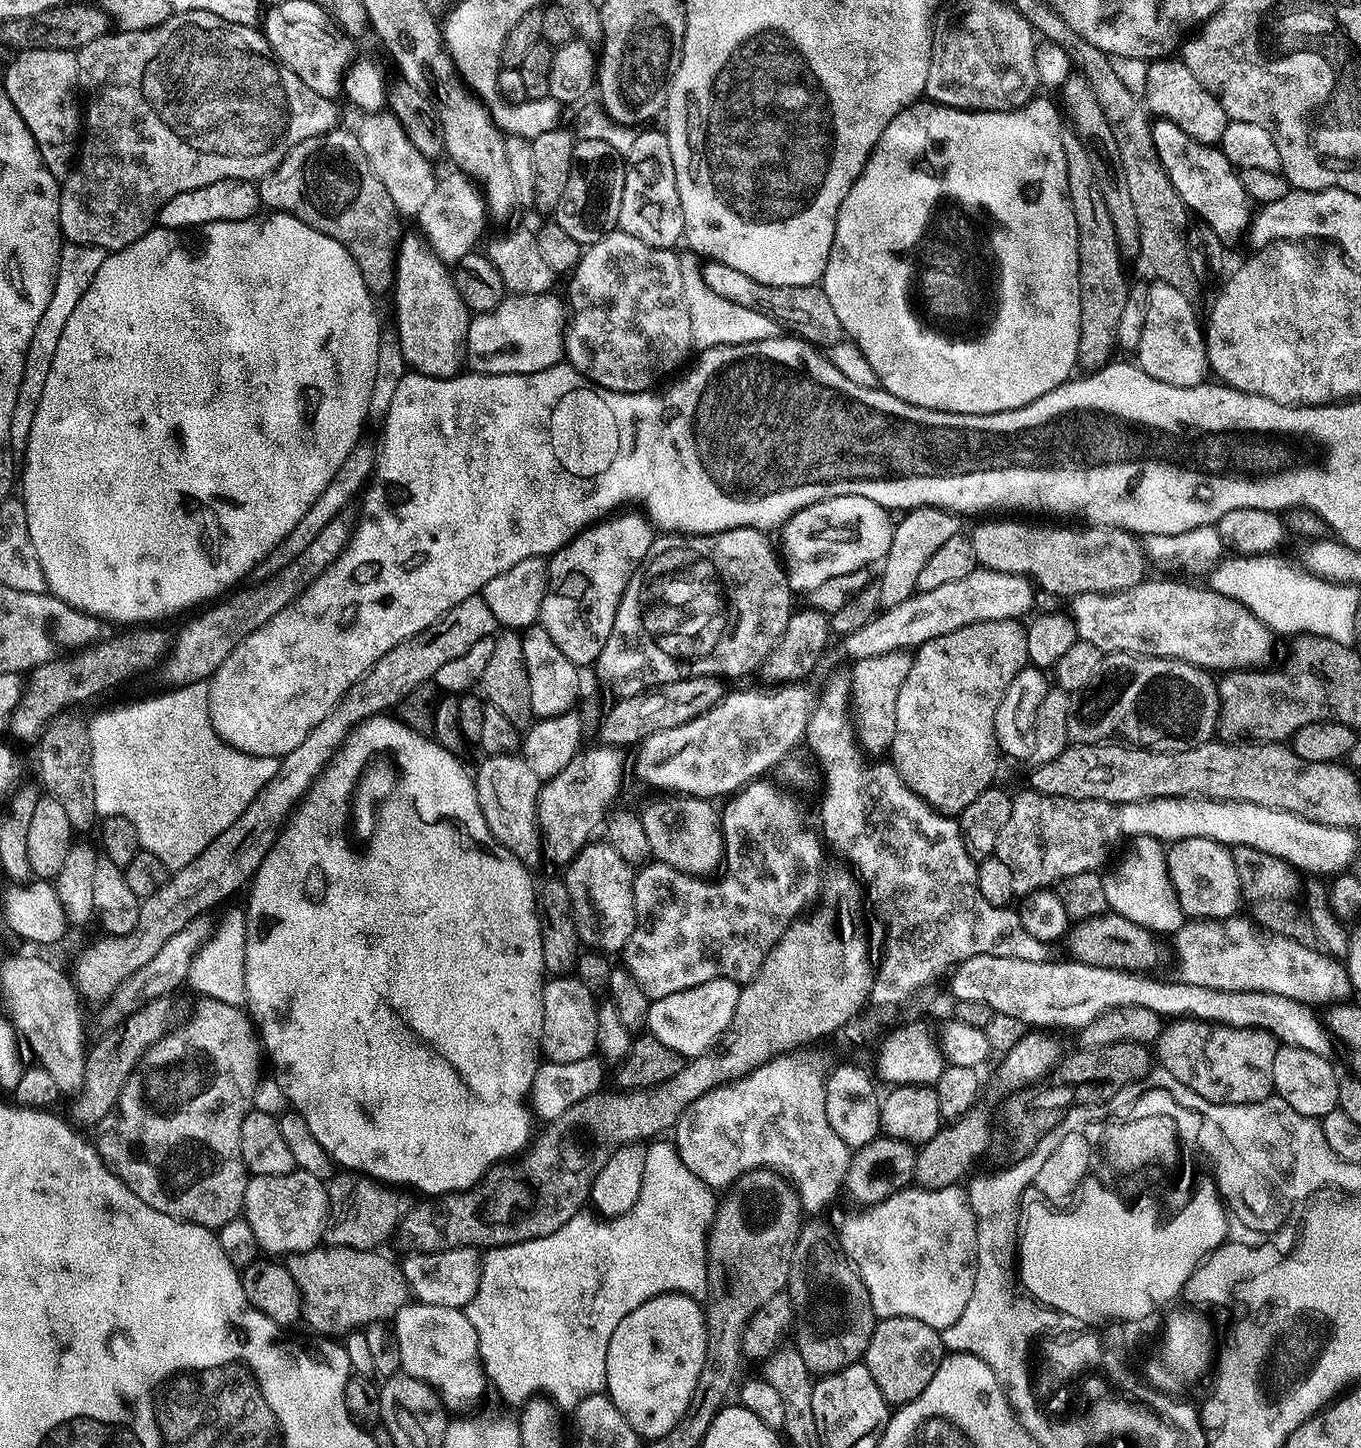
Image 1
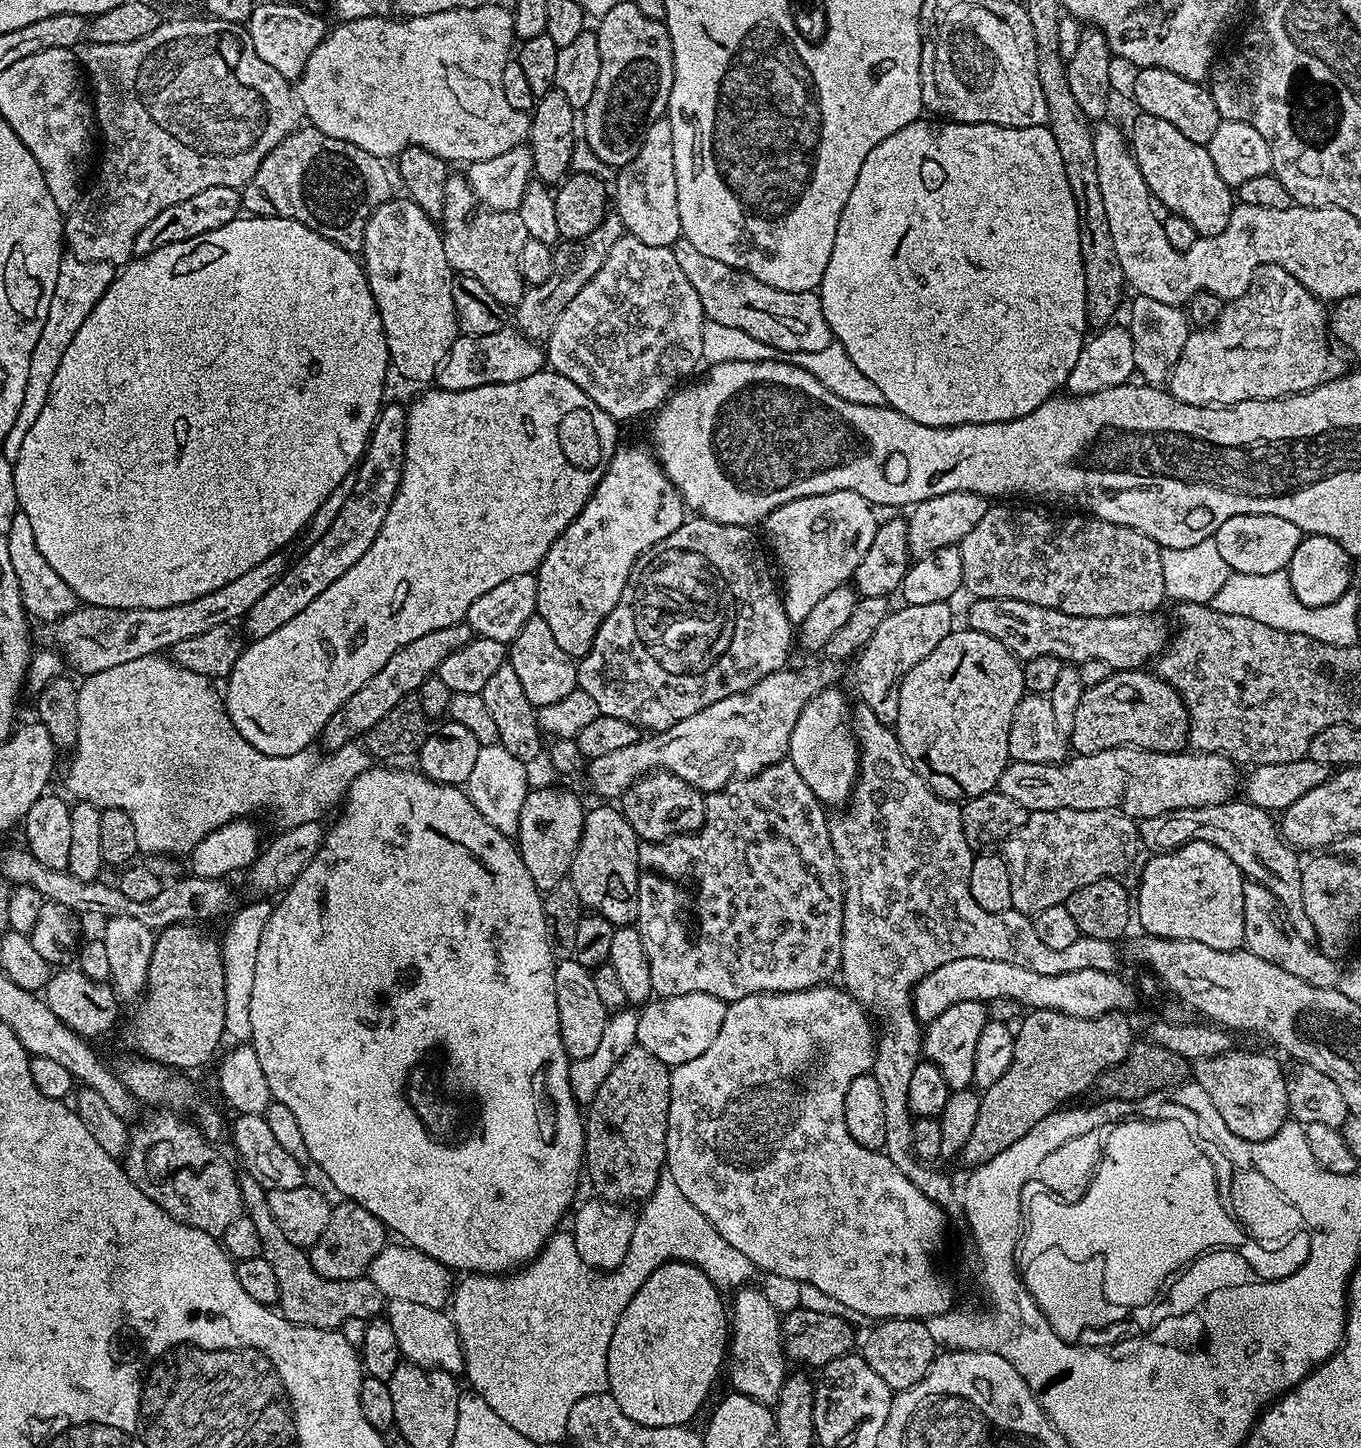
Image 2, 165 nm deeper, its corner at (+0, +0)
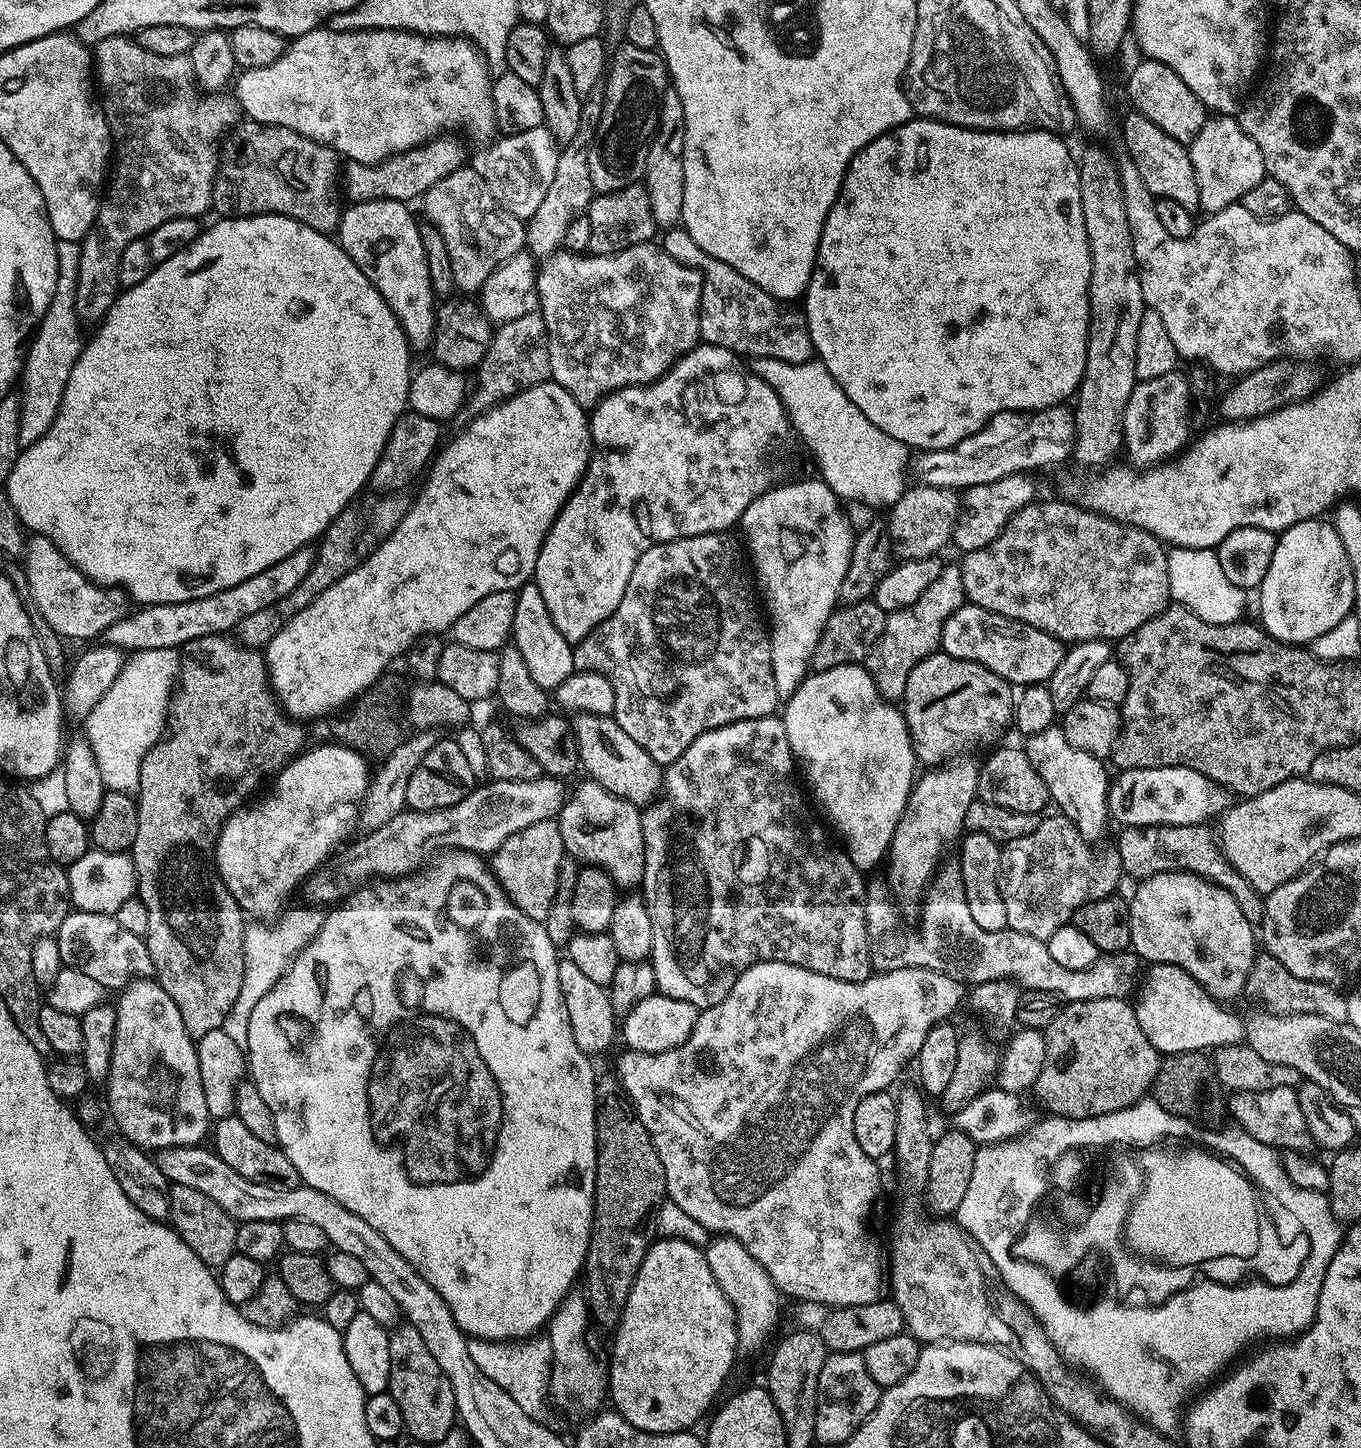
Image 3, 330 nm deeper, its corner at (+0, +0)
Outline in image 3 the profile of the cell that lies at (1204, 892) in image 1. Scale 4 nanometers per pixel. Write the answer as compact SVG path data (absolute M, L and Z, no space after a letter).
M1173 870L1171 872L1159 872L1153 876L1147 876L1146 879L1139 881L1135 885L1136 893L1130 896L1128 909L1130 910L1130 938L1132 939L1131 951L1139 957L1141 961L1147 962L1149 965L1158 963L1176 964L1182 970L1186 970L1187 974L1192 975L1206 991L1219 1002L1226 1002L1247 989L1248 975L1252 969L1252 963L1258 951L1258 932L1250 922L1246 922L1246 914L1242 914L1242 910L1238 910L1238 902L1234 902L1234 898L1222 886L1215 884L1213 880L1207 880L1205 876L1198 876L1195 872L1185 872L1183 870Z

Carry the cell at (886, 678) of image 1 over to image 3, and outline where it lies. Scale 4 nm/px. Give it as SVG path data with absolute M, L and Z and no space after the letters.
M948 562L933 585L923 592L922 598L914 602L914 606L906 606L897 612L887 613L882 638L878 638L866 661L870 678L883 700L903 701L906 678L910 678L910 670L914 670L918 661L925 660L940 648L942 626L946 618L950 618L950 614L954 614L954 610L961 608L965 602L962 570L959 563Z

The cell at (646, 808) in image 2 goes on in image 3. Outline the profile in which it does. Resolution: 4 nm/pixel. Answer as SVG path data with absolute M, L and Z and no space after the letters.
M579 714L570 727L580 751L580 768L588 771L587 775L595 784L601 784L606 791L637 806L647 806L661 795L665 769L638 746L612 716Z

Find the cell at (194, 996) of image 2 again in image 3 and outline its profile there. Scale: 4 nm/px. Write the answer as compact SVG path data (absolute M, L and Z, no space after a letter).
M224 634L194 638L193 641L184 644L180 658L178 687L175 689L170 705L170 727L166 735L148 751L142 762L140 790L136 796L138 838L134 838L134 846L130 849L130 855L136 871L138 899L146 906L146 914L150 914L146 941L150 958L153 960L154 979L163 990L166 990L166 994L170 994L175 1005L178 1006L179 1013L182 1014L182 1022L185 1023L186 1030L196 1042L199 1042L206 1034L210 1034L210 1030L224 1027L226 1014L230 1014L234 1002L238 999L238 990L242 990L242 974L244 973L242 942L244 941L246 914L238 906L230 890L226 890L222 878L216 872L216 840L220 837L220 831L224 823L228 821L228 817L253 795L251 792L259 786L264 772L269 772L269 774L279 772L289 758L297 755L305 747L304 732L300 728L303 727L292 720L278 705L268 682L268 667L264 663L263 655L257 649L245 648L235 639Z

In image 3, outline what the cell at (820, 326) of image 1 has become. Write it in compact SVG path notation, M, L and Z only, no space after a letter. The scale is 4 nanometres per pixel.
M673 226L663 233L664 241L662 247L670 258L682 262L687 268L698 270L703 276L702 298L700 299L700 339L705 344L722 346L726 350L736 353L741 358L778 358L782 362L791 364L801 364L807 360L813 359L814 349L808 323L804 317L803 311L799 307L793 306L788 302L781 302L766 294L750 278L742 278L734 266L726 266L726 262L718 262L718 258L710 258L694 238L690 238L688 231L683 226Z

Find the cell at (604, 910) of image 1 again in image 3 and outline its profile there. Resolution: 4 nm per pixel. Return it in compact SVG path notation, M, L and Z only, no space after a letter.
M585 779L585 784L578 785L565 799L558 817L565 853L581 865L601 868L617 889L639 889L644 882L644 835L640 814L637 805L618 798L592 779Z

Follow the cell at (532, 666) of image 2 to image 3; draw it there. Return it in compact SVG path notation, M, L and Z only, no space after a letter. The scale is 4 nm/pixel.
M534 582L523 584L516 592L514 606L514 626L512 627L511 643L522 654L530 675L538 686L547 690L555 690L574 671L573 645L562 638L558 626L554 626L554 618L550 618L550 610L546 610L546 601L542 598L542 590Z

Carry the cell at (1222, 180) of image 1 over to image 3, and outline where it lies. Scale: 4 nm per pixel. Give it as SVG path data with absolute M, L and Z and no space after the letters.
M1132 110L1129 113L1124 120L1124 148L1128 151L1125 153L1127 159L1138 166L1138 174L1142 174L1146 190L1150 190L1153 198L1170 198L1170 202L1178 202L1195 213L1200 208L1200 191L1187 147L1174 142L1170 134L1162 134L1162 130L1158 130L1158 126L1140 112Z

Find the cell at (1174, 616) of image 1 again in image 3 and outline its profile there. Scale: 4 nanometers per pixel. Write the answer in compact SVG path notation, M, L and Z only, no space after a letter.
M965 602L961 608L954 610L950 618L942 626L942 638L940 648L954 658L962 658L970 662L978 662L986 666L986 670L994 670L1002 679L1007 680L1013 686L1025 684L1045 683L1058 670L1066 651L1065 641L1054 638L1042 630L1038 630L1029 624L1023 624L1017 620L1006 618L1002 614L994 614L990 610L982 610L982 606Z

